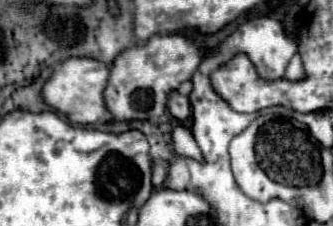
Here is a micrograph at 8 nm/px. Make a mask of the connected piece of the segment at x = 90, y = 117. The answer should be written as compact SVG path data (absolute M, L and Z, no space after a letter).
M86 57L66 59L64 63L60 63L54 69L52 77L44 83L42 99L54 111L66 115L72 125L90 125L96 121L104 121L108 113L104 109L102 91L104 91L106 81L108 81L108 71L110 71L108 65L94 61L94 59L86 59Z

